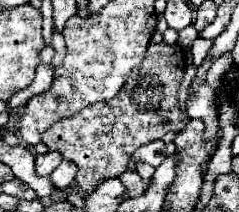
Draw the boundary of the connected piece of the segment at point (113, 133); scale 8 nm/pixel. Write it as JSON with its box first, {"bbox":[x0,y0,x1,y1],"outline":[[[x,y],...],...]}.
{"bbox":[41,44,185,194],"outline":[[[151,44],[143,62],[129,74],[115,98],[91,104],[73,118],[63,118],[43,132],[41,140],[49,150],[77,164],[79,190],[89,194],[95,190],[97,180],[121,176],[137,148],[161,140],[171,130],[179,132],[185,128],[185,114],[181,120],[179,108],[179,84],[185,69],[185,52],[179,44]]]}

